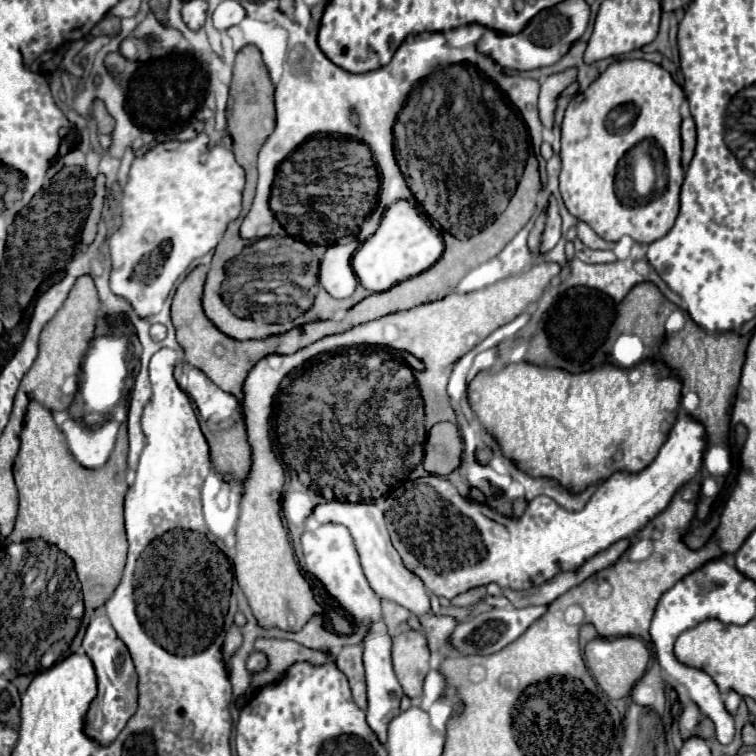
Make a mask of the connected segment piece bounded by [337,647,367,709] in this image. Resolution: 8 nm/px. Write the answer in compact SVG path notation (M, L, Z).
M343 647L343 657L337 657L337 665L345 671L353 699L361 709L367 709L367 693L365 693L365 671L363 671L363 649L361 647Z

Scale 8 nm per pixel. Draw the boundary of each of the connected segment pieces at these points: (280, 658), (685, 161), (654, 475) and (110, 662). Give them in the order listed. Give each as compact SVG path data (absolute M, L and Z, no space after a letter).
M259 639L255 643L257 651L263 651L267 655L267 667L259 673L251 675L251 687L263 687L267 683L273 683L279 679L279 675L299 661L311 661L313 665L321 665L325 661L325 653L321 649L307 649L293 641L281 641L281 639Z
M683 107L683 123L681 123L681 147L683 147L683 153L681 153L681 165L683 169L689 165L693 153L695 153L695 123L693 123L693 117L689 115L689 111Z
M683 415L681 419L677 419L675 427L669 433L669 439L659 449L651 465L637 473L615 471L611 477L597 485L595 493L581 511L567 511L559 507L551 497L539 495L529 503L529 507L519 519L505 517L487 505L471 503L467 497L461 497L457 493L455 485L449 479L443 479L439 475L427 475L415 481L401 483L383 499L387 531L391 535L393 547L403 559L403 565L411 573L415 573L425 583L425 587L437 597L453 599L459 593L489 583L497 583L501 589L507 587L513 591L529 589L545 581L551 581L561 571L577 571L593 555L605 551L621 539L633 537L671 503L673 495L683 485L697 479L703 465L703 451L703 425L699 425L699 421L691 421L689 415Z
M105 615L95 617L87 627L87 633L83 637L83 651L91 659L97 675L97 697L95 701L91 701L85 715L85 735L107 747L125 727L129 715L135 713L135 669L127 647L123 645L123 641L119 641L115 629L111 629L111 623Z

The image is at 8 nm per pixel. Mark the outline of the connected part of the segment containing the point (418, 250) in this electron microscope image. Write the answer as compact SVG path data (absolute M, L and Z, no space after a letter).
M401 199L387 207L377 231L353 253L351 267L365 289L381 293L429 269L441 257L443 249L443 235L431 223L429 215L417 203Z

